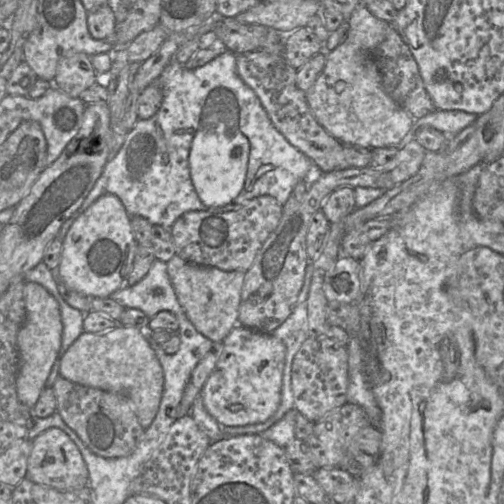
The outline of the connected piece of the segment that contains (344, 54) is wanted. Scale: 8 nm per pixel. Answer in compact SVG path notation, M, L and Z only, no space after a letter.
M366 7L356 8L348 18L349 30L341 44L326 52L324 69L306 92L307 103L317 122L343 145L368 149L399 145L411 130L415 119L401 108L384 90L377 66L371 56L384 40L390 23L375 17Z

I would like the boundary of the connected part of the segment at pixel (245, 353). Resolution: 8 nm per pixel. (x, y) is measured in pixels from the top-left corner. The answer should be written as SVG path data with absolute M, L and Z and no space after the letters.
M234 326L222 342L216 366L200 393L208 413L224 426L265 422L280 404L285 357L285 344L272 333Z

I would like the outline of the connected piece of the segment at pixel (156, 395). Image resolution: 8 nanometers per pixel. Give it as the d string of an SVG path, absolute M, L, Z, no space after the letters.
M117 324L103 332L83 331L62 356L59 374L80 385L125 395L144 429L152 424L159 410L163 369L144 333L136 327Z

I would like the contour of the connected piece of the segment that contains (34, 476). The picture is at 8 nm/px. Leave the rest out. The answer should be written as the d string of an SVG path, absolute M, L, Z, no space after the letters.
M57 427L48 428L32 440L32 450L27 462L27 477L35 483L59 491L88 486L88 468L78 447Z

